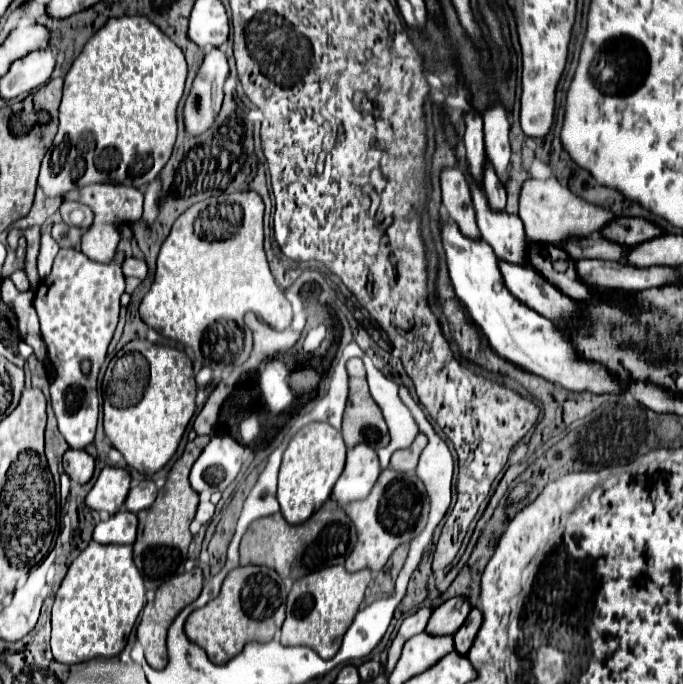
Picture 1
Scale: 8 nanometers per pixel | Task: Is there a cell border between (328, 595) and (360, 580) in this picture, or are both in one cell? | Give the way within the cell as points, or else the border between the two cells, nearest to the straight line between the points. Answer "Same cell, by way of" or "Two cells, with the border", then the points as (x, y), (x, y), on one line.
Same cell, by way of (346, 591)

